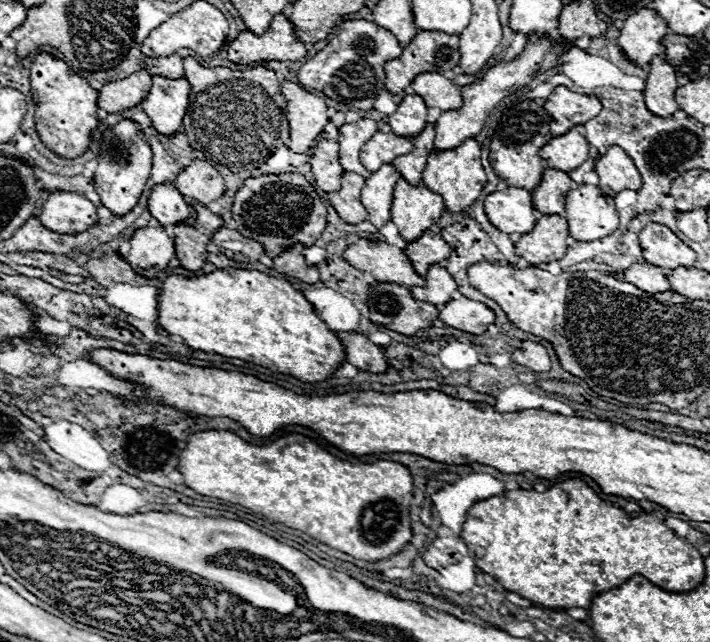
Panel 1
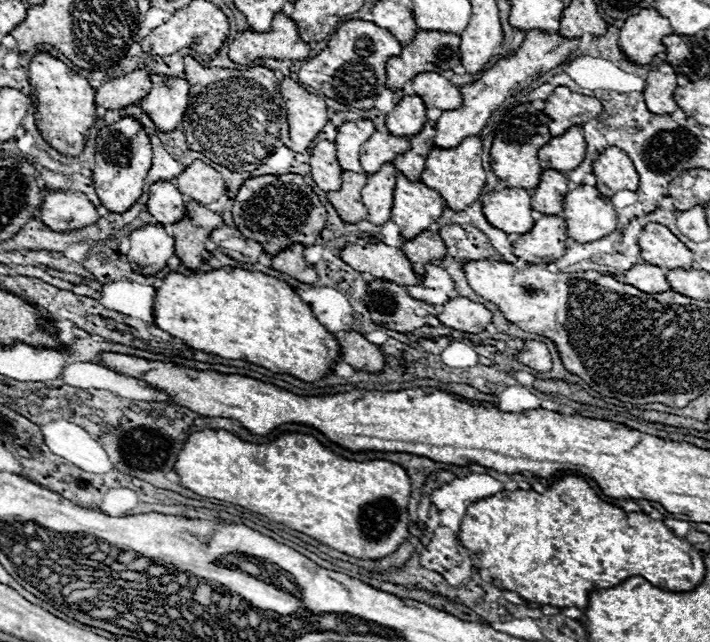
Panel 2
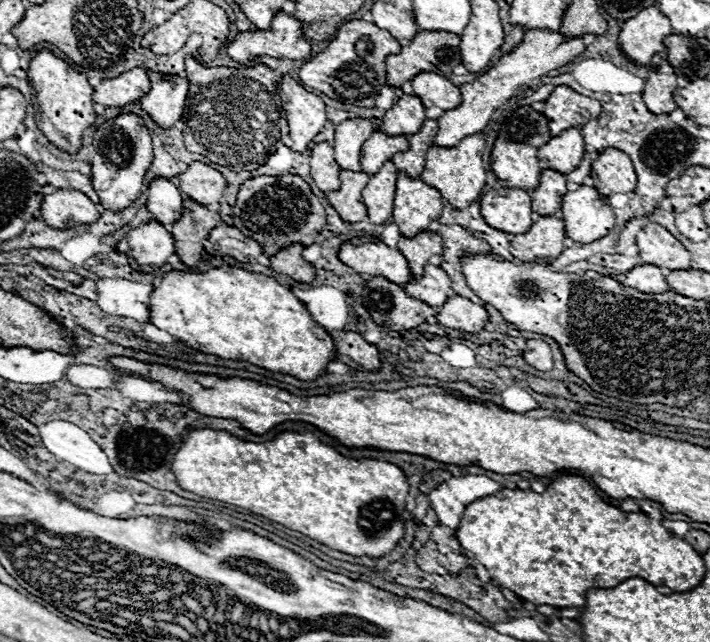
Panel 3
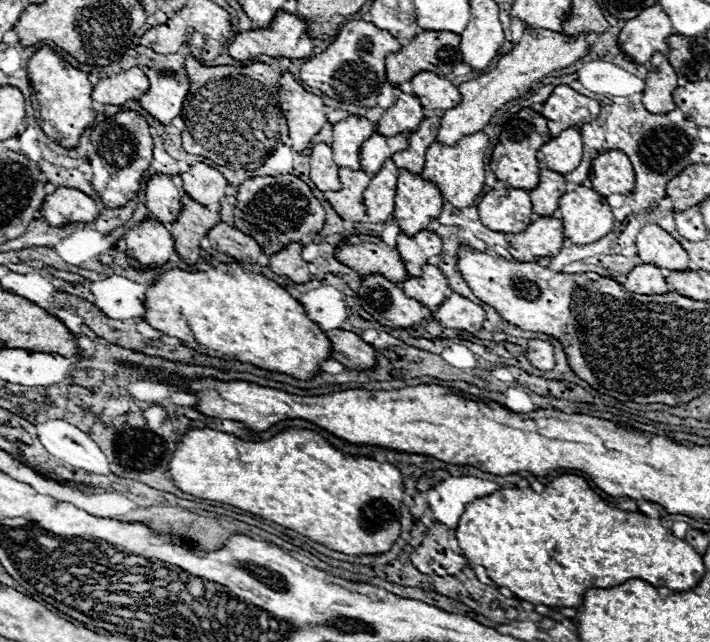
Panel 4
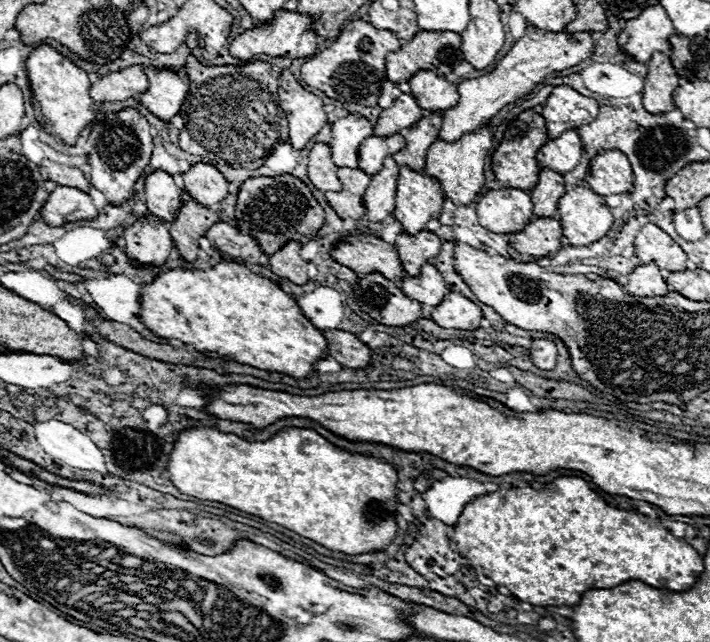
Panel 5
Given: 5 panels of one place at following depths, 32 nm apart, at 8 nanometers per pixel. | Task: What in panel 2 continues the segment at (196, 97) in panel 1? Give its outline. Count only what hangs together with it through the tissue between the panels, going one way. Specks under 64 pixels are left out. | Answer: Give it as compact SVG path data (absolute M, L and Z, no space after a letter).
M184 56L184 68L190 94L182 118L182 132L190 150L204 154L232 172L252 172L280 144L292 144L282 110L280 80L274 70L266 66L252 66L248 70L204 68L192 56Z

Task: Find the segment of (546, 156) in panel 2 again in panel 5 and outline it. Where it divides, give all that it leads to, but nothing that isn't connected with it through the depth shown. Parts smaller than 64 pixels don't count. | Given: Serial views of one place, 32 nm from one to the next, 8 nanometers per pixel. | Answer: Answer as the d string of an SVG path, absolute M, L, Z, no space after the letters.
M576 130L562 132L556 140L548 140L538 152L536 160L554 172L570 172L576 168L582 156L582 144Z

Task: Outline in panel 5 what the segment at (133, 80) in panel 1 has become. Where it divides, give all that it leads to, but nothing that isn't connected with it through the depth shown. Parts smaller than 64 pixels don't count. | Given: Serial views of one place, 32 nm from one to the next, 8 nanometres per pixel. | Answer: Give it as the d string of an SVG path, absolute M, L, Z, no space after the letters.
M130 66L98 76L98 80L90 86L90 96L94 102L118 102L126 98L138 98L146 88L148 78L142 68Z

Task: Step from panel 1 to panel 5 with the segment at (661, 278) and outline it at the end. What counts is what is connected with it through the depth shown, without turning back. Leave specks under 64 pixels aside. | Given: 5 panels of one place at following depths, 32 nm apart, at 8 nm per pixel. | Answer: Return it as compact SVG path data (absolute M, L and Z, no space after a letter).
M656 264L636 266L634 272L628 276L628 284L624 286L626 292L632 292L632 296L666 296L670 292L670 286L660 274L660 268Z

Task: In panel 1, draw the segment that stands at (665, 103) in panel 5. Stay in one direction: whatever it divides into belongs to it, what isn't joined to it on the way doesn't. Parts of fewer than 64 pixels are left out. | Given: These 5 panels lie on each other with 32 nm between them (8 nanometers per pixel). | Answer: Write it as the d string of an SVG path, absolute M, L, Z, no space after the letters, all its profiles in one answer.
M660 56L650 62L650 74L646 80L644 100L646 108L656 116L672 116L678 110L674 92L678 88L674 68Z

